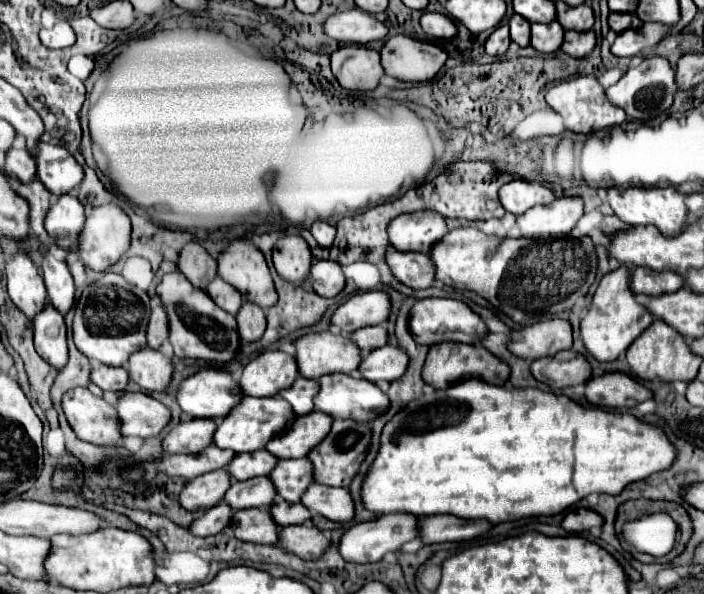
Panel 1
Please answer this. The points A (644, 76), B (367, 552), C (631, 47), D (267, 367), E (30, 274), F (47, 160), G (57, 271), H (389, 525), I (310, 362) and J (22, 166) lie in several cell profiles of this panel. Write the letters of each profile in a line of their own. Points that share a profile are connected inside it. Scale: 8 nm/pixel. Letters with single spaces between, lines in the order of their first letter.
A
B H
C
D
E
F
G
I
J

